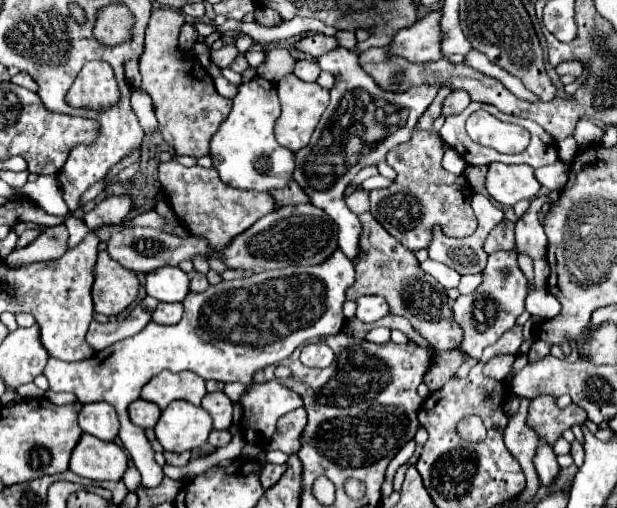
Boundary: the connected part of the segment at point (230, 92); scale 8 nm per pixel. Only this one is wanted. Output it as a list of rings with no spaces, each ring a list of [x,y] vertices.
[[[214,78],[214,88],[218,90],[218,94],[222,94],[224,98],[233,99],[238,92],[238,86],[228,82],[226,78]]]

